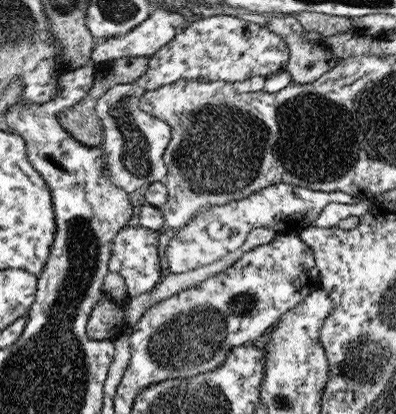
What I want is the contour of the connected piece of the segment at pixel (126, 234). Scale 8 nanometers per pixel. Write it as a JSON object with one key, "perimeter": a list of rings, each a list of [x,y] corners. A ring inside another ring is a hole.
{"perimeter":[[[129,226],[122,228],[112,240],[112,253],[110,256],[109,271],[118,273],[124,278],[129,297],[149,295],[150,289],[156,288],[166,272],[160,264],[160,239],[157,230],[146,229],[142,226]]]}

